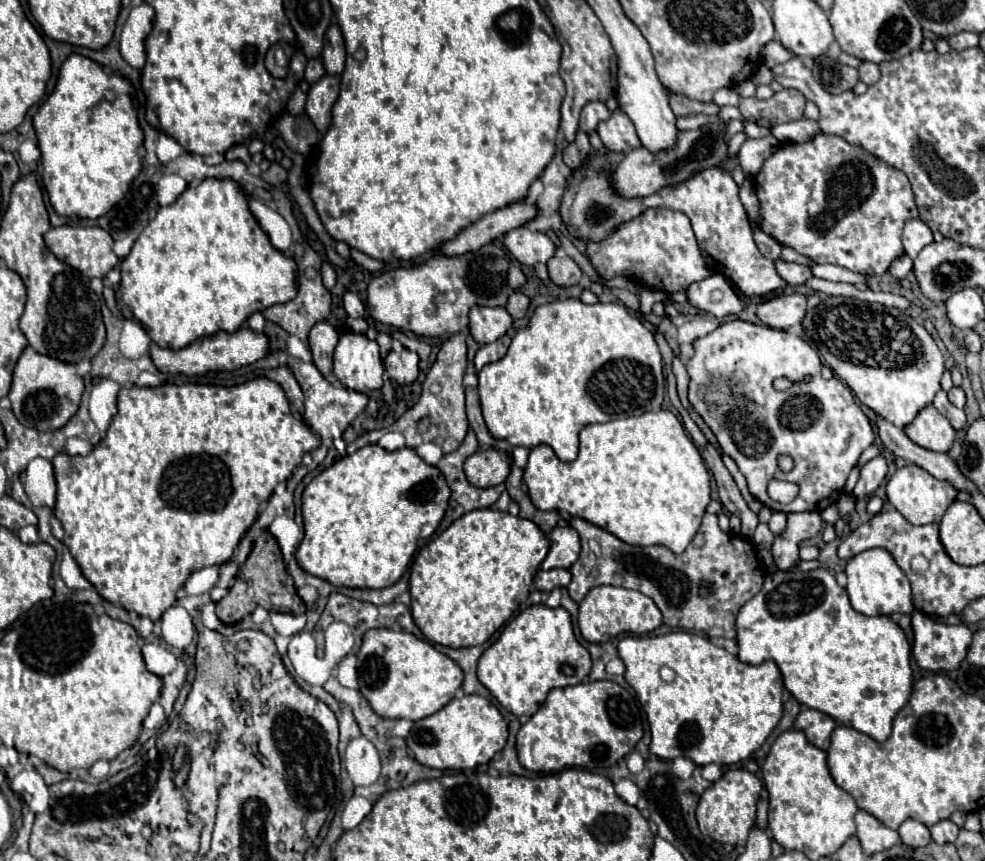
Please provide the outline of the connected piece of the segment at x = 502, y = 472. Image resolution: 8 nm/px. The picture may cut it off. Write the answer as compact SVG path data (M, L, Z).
M495 448L477 450L465 460L465 476L471 484L479 488L489 488L503 484L511 472L509 456Z

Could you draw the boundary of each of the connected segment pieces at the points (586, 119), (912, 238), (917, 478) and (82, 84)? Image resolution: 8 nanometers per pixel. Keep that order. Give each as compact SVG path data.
M589 102L583 106L583 112L581 112L581 120L579 120L579 130L589 134L597 128L599 122L607 120L611 116L611 112L607 110L607 106L603 102Z
M919 218L907 220L907 224L903 228L903 246L905 246L905 254L909 258L915 258L919 254L919 250L931 242L933 242L933 234L923 220L919 220Z
M911 464L901 470L897 470L889 482L887 482L887 498L889 502L911 522L911 524L931 524L939 522L945 514L945 510L951 506L951 502L957 498L957 488L947 480L937 480L927 470Z
M71 54L61 70L53 94L39 106L33 116L33 128L37 134L37 146L41 150L43 186L47 190L49 202L59 216L79 216L79 218L99 218L107 214L129 190L129 184L141 172L141 158L137 154L143 144L143 132L137 122L137 112L131 102L133 86L127 78L117 74L107 74L97 62Z

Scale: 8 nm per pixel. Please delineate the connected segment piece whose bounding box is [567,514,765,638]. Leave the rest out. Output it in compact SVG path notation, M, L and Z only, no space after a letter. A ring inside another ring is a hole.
M715 514L703 516L701 528L697 530L695 538L683 554L673 554L663 546L629 546L607 530L577 516L573 516L569 524L579 532L583 540L579 560L569 568L573 580L567 590L575 602L581 602L591 588L601 584L633 588L653 598L653 602L663 614L663 624L671 628L697 630L707 634L709 638L735 638L735 616L739 608L747 600L751 600L763 586L763 566L757 558L753 544L747 538L723 532L717 524ZM591 540L601 546L601 556L595 556L591 552ZM703 580L713 584L713 594L709 598L701 598L697 592L699 582Z

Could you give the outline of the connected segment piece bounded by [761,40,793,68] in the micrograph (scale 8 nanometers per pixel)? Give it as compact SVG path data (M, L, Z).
M773 40L771 44L767 44L761 54L763 54L765 66L769 66L769 68L773 68L777 64L783 64L783 62L787 62L787 60L793 58L793 54L787 52L787 48L783 48L777 40Z

